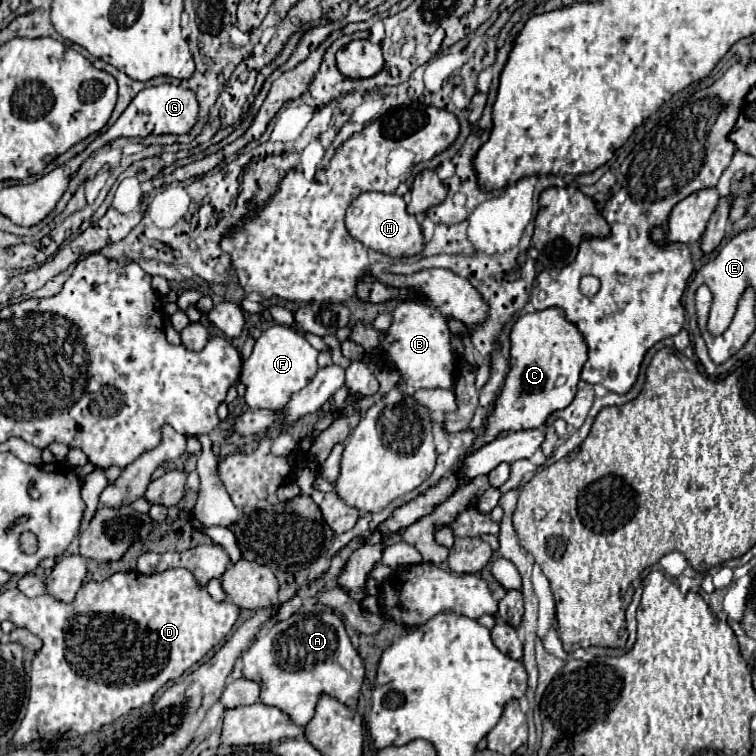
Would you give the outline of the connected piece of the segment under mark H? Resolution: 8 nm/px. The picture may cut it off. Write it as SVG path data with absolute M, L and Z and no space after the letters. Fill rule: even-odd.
M362 193L346 213L346 229L364 247L392 257L414 257L424 249L422 229L414 215L408 215L406 201L400 195Z

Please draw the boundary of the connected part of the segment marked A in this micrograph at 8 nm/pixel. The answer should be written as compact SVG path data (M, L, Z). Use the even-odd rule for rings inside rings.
M294 613L288 619L266 627L252 647L242 653L244 679L260 685L260 703L278 707L294 725L304 727L312 717L322 695L338 699L356 709L364 681L364 661L352 647L344 623L334 613ZM282 653L298 653L294 665L282 663Z

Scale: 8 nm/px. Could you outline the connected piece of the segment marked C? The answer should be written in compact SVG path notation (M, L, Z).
M550 307L524 313L514 323L510 341L510 355L514 357L514 365L504 381L500 395L496 397L492 413L486 419L486 433L476 439L476 443L470 447L470 453L496 439L498 433L542 427L550 413L568 407L576 395L576 385L580 381L580 371L586 363L588 351L584 347L582 335L576 331L576 327L572 327L572 323L564 319L560 309Z

